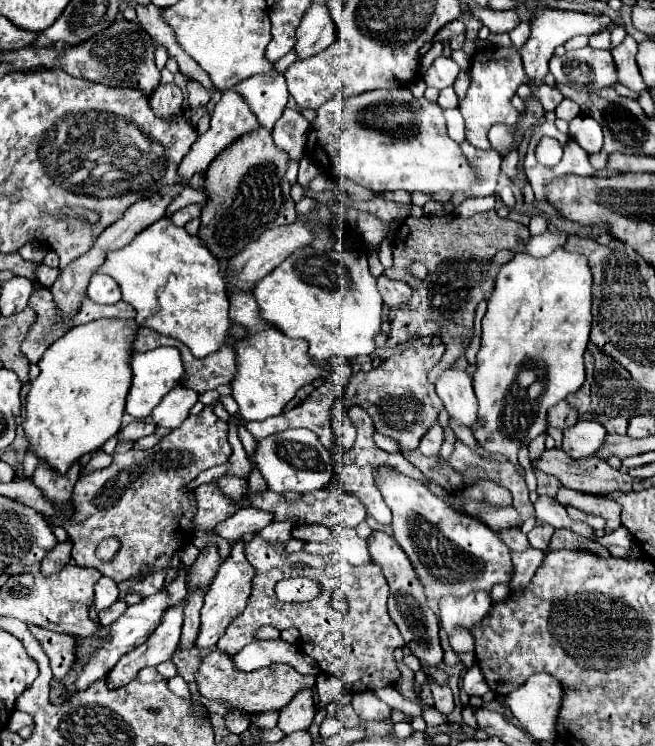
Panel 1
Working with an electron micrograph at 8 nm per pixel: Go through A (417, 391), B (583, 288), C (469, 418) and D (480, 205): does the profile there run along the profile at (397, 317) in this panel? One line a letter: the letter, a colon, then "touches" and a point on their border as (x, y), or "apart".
A: touches (441, 357)
B: touches (492, 290)
C: touches (442, 372)
D: touches (472, 216)

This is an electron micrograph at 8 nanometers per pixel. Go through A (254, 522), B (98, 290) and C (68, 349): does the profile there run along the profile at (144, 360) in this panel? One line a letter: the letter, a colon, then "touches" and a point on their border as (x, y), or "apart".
A: apart
B: apart
C: touches (131, 381)

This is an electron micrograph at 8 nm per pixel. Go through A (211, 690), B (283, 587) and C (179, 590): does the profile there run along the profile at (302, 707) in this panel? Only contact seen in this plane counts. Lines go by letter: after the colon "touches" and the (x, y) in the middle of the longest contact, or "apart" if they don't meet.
A: touches (294, 697)
B: apart
C: apart

